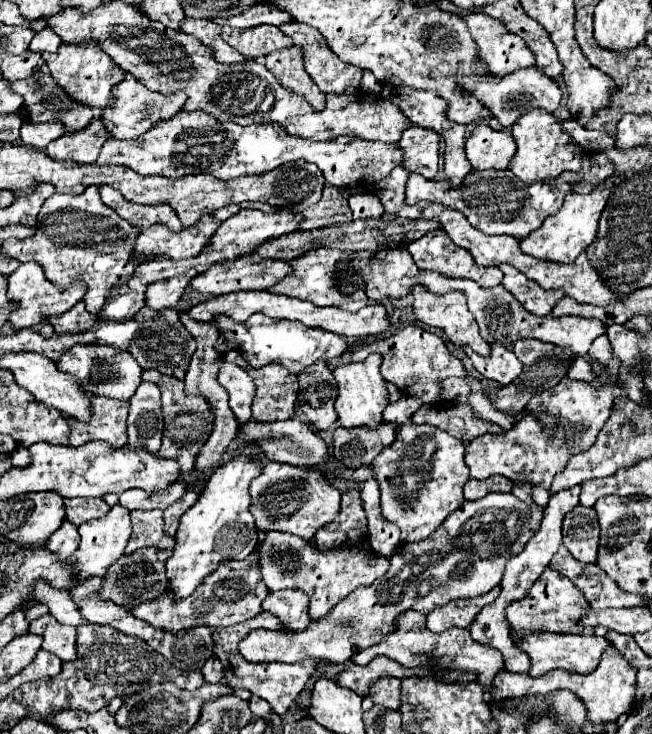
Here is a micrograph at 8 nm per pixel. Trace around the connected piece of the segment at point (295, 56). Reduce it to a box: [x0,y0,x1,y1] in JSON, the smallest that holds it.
[264,46,324,110]

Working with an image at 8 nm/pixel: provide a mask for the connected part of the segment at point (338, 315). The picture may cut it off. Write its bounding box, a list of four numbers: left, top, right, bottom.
[188,292,390,340]

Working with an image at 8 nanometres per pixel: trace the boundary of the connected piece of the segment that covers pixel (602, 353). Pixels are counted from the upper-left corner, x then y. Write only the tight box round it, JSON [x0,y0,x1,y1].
[588,334,616,374]

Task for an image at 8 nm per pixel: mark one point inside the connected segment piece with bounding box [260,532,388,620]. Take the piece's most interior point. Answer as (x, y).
(327, 577)

